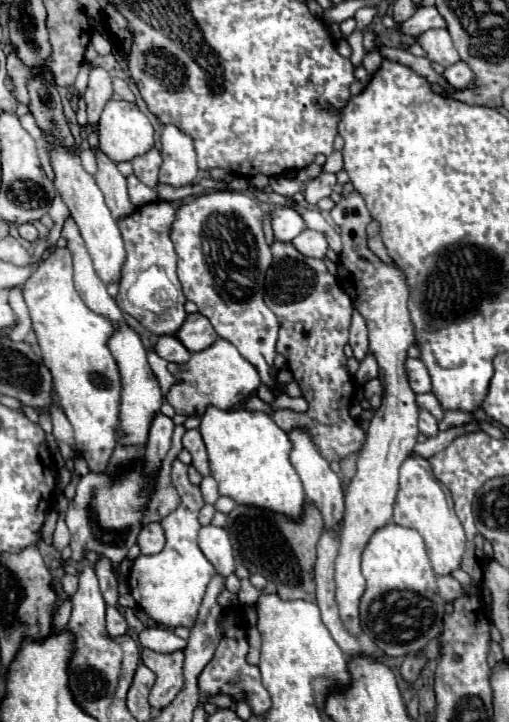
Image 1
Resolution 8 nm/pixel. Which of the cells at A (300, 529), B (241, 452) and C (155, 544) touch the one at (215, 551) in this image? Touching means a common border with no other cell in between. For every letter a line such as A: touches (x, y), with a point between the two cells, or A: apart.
A: touches (231, 546)
B: apart
C: apart

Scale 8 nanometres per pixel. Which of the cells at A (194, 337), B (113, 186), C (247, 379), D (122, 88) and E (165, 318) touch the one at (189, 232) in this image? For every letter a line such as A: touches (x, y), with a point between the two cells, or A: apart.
A: touches (210, 322)
B: apart
C: touches (243, 356)
D: apart
E: touches (176, 256)

